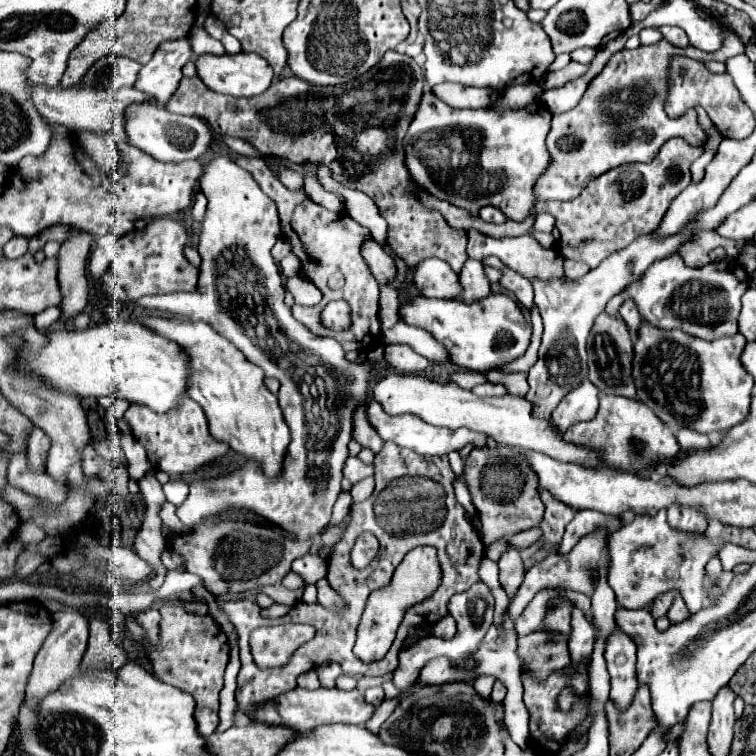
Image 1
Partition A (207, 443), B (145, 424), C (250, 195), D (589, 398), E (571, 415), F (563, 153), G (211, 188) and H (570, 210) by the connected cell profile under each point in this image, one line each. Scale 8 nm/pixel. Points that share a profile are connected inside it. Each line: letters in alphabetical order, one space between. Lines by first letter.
A B
C G
D E
F
H

